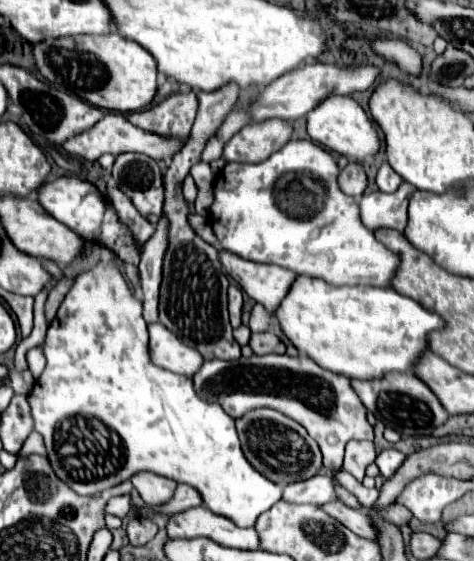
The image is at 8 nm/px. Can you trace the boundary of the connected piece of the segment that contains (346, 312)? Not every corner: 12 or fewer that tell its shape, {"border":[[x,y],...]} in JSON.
{"border":[[302,275],[274,317],[350,379],[408,371],[442,317]]}

